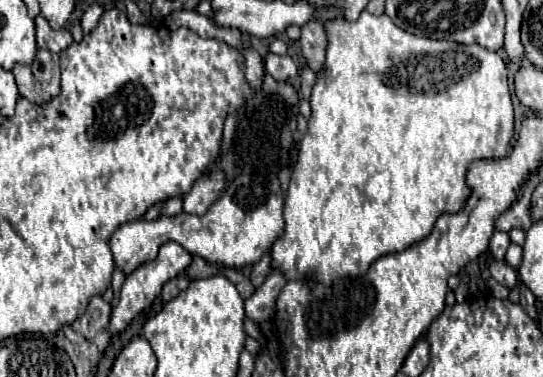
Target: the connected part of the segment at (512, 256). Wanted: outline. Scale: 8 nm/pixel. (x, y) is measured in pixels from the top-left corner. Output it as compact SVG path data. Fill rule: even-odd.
M511 243L509 245L509 249L507 249L507 255L505 255L505 261L509 263L509 265L513 265L515 269L519 267L519 263L521 263L521 245L517 245L517 243Z

